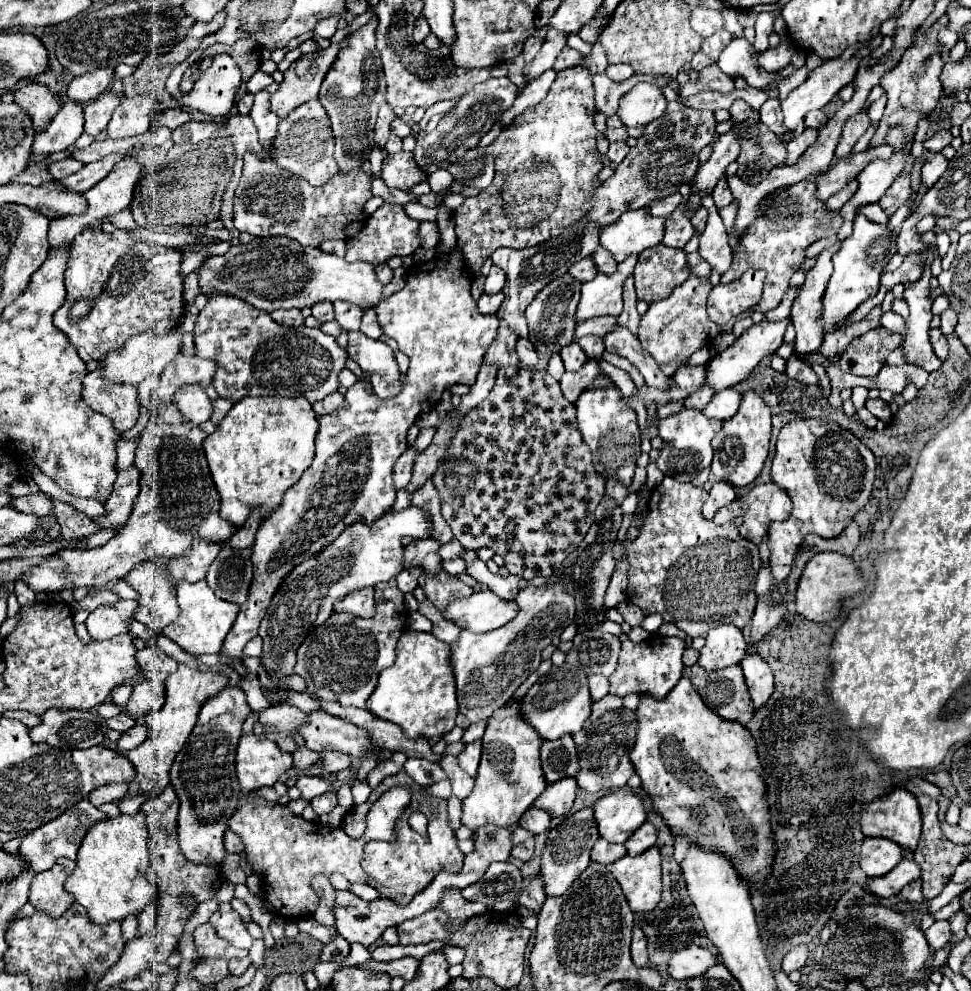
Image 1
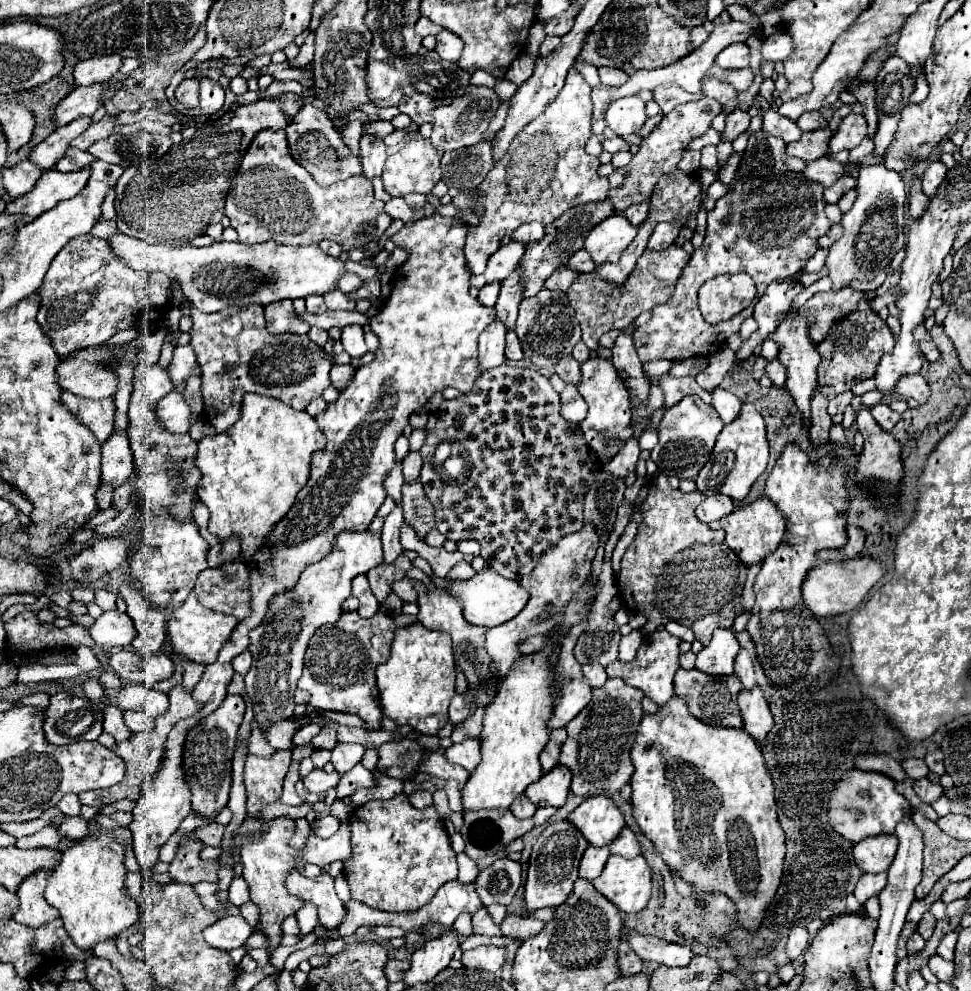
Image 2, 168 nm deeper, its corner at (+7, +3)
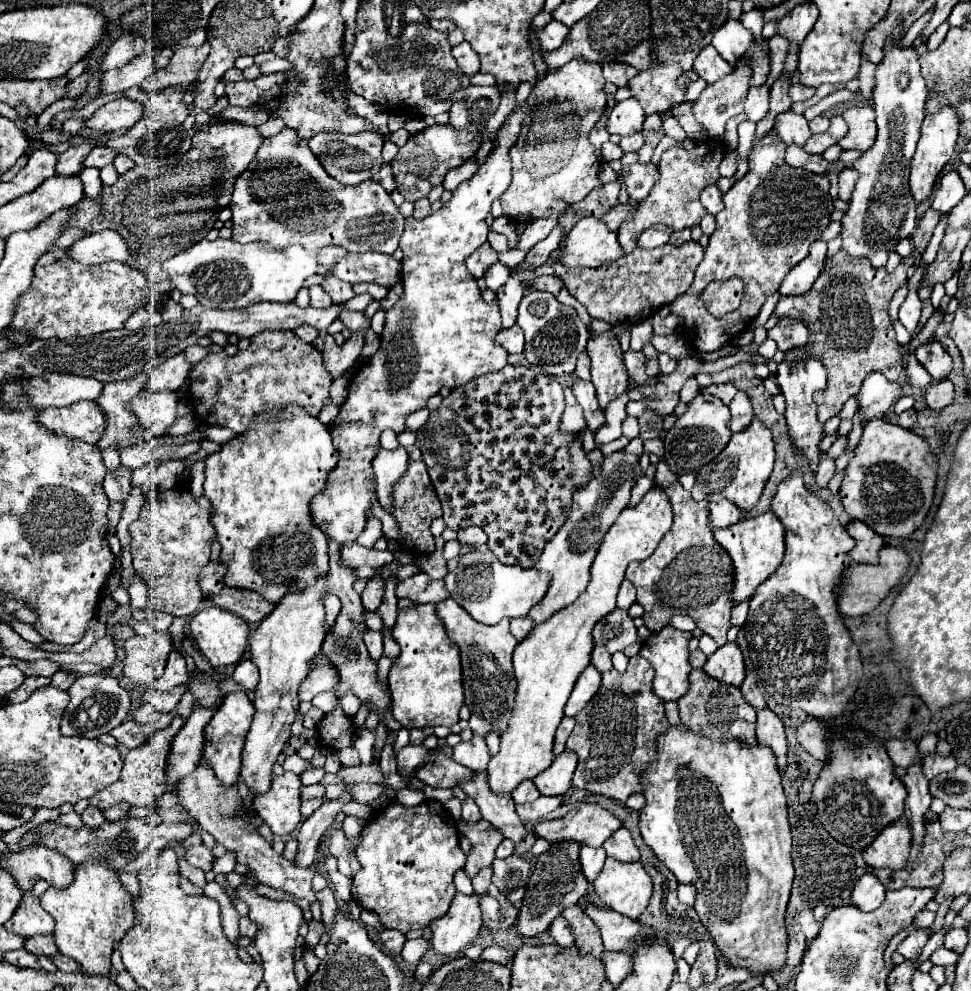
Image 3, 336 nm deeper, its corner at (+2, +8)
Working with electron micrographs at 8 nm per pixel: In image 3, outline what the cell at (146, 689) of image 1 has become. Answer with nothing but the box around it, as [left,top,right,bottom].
[143,685,185,713]

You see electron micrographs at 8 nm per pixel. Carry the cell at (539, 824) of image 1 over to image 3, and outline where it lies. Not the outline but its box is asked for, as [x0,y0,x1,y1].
[511,781,539,803]

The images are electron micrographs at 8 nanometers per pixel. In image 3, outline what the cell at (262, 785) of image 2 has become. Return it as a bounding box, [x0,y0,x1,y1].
[253,773,301,837]

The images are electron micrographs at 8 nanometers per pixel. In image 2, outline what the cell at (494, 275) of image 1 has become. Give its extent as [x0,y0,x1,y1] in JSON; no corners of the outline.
[484,240,524,282]

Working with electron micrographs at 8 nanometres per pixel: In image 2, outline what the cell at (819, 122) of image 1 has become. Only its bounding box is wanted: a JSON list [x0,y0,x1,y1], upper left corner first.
[796,112,828,132]

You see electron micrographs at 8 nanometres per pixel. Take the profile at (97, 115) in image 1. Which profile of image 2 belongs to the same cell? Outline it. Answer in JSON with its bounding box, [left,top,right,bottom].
[30,118,90,174]

